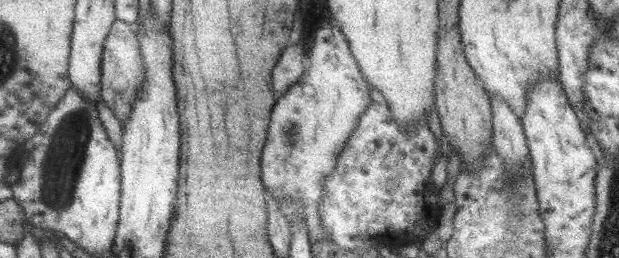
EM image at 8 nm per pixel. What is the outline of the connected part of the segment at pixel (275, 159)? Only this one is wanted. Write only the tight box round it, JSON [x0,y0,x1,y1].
[261,17,371,242]

